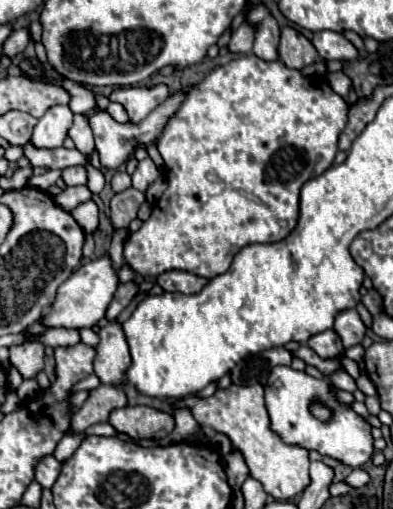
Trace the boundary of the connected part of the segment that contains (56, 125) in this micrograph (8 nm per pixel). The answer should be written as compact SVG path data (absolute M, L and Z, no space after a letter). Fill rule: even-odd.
M53 106L37 120L29 142L35 148L63 146L71 122L73 122L73 112L69 110L69 106Z

